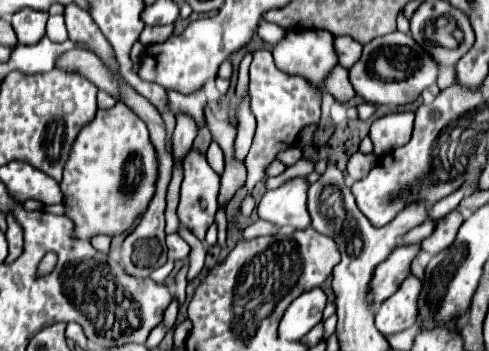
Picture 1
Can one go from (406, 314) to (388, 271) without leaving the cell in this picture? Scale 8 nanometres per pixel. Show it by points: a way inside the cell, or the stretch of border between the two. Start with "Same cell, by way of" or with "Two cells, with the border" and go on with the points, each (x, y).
Two cells, with the border (375, 310), (399, 289), (403, 280), (410, 273)

